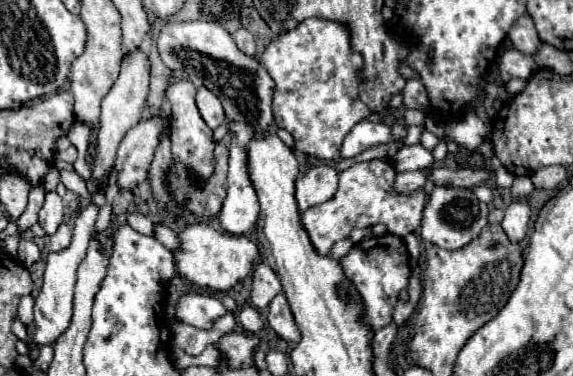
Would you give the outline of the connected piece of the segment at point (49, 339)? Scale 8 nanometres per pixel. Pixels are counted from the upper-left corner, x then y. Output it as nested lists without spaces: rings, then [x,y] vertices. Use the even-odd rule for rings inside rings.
[[[87,204],[75,218],[71,244],[67,248],[59,250],[59,252],[49,252],[49,256],[47,256],[47,268],[45,268],[45,274],[43,274],[43,288],[41,288],[39,296],[35,298],[35,306],[33,306],[35,322],[27,328],[29,336],[39,346],[55,344],[55,340],[69,326],[69,318],[73,314],[73,290],[75,290],[75,282],[77,282],[77,268],[79,268],[81,260],[85,258],[89,240],[91,240],[91,236],[95,232],[97,212],[99,212],[99,208],[95,204]]]

